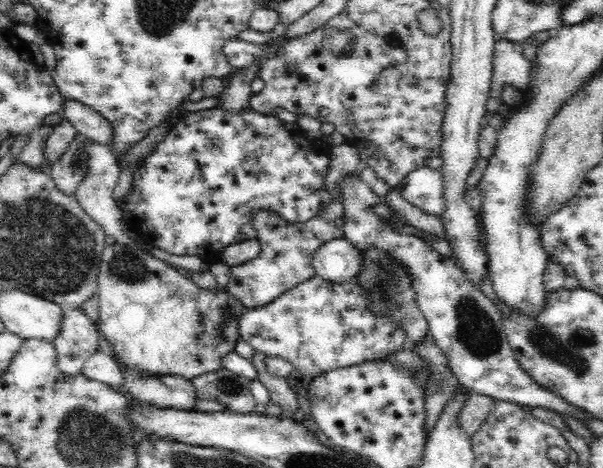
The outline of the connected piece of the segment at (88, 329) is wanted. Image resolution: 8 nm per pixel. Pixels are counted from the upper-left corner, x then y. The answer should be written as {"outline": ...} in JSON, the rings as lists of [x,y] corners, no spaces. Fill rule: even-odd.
{"outline":[[[65,308],[60,332],[52,341],[56,349],[58,372],[73,377],[82,371],[84,364],[98,351],[97,325],[80,308]]]}

